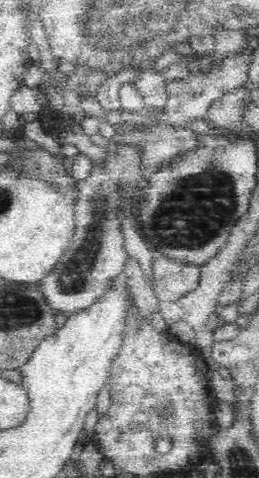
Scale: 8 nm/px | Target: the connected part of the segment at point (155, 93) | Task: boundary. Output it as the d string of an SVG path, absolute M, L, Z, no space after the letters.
M142 65L137 68L139 72L142 72L136 78L135 88L137 92L142 95L146 106L162 110L167 100L167 79L162 73L152 70L152 68L156 68L155 65Z

